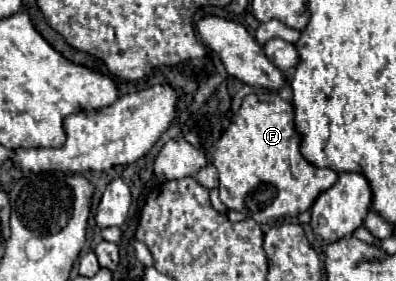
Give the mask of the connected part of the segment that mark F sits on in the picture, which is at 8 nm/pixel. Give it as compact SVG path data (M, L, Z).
M276 92L248 94L234 122L224 130L220 140L212 148L212 162L220 174L220 200L236 212L254 218L258 224L270 224L270 220L296 218L300 212L308 210L320 192L328 190L338 174L330 168L316 168L308 164L300 154L300 136L294 130L294 108L290 102L282 100Z

